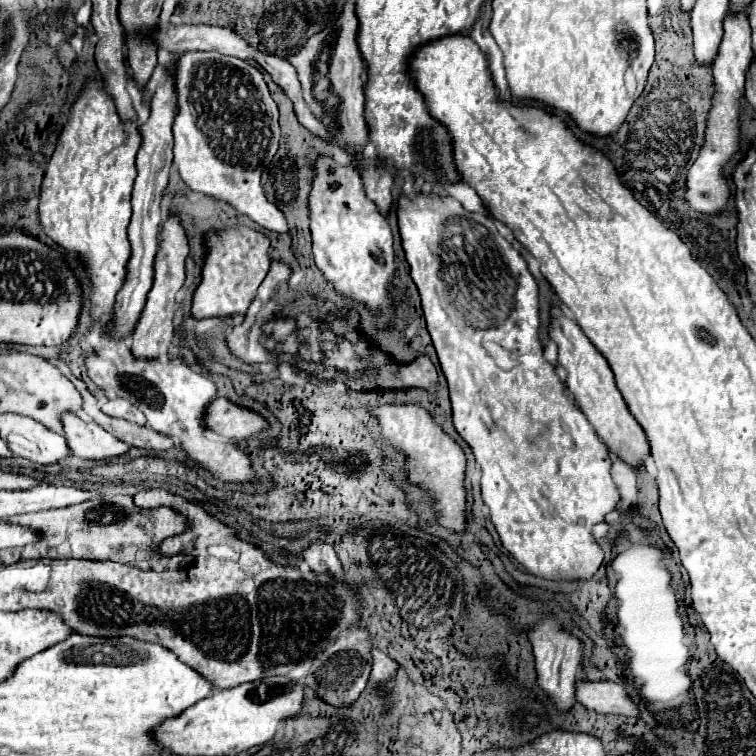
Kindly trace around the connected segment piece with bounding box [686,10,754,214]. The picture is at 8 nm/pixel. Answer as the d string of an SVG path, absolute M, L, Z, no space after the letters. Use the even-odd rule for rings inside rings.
M728 10L724 18L724 38L720 40L720 50L714 58L714 82L716 82L716 96L714 96L714 106L708 116L706 124L706 144L694 162L694 166L688 172L688 192L686 192L686 202L690 208L704 212L704 214L714 214L722 212L726 208L730 190L726 180L722 178L722 164L738 150L738 100L744 94L744 84L746 84L746 70L750 66L750 58L754 56L752 46L750 46L750 24L746 10L732 12Z

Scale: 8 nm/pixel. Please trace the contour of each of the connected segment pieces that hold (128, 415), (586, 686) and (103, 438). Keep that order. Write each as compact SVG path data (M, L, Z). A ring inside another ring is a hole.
M110 398L110 400L106 400L102 404L102 412L108 414L108 416L114 416L114 418L128 420L128 422L138 422L138 424L146 422L144 414L126 398Z
M578 682L576 700L596 712L640 716L640 708L630 698L628 690L614 682Z
M64 414L62 426L64 426L68 448L76 456L102 460L108 456L118 456L128 452L128 444L114 438L110 432L106 432L102 426L98 426L90 418L82 420L76 414Z

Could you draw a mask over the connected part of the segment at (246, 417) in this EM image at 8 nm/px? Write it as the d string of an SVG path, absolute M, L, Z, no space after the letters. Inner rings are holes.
M214 398L208 410L204 410L204 426L228 440L242 440L266 430L268 422L256 412L240 408L226 398Z

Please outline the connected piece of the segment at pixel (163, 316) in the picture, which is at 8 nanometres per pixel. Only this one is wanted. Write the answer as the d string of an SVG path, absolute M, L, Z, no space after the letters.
M170 216L162 224L162 242L160 250L156 254L154 262L154 286L148 292L148 302L142 310L142 316L134 328L132 334L132 354L136 358L162 358L168 352L168 346L174 340L174 304L176 304L176 292L184 284L184 260L188 256L188 240L184 236L184 230L176 216Z

